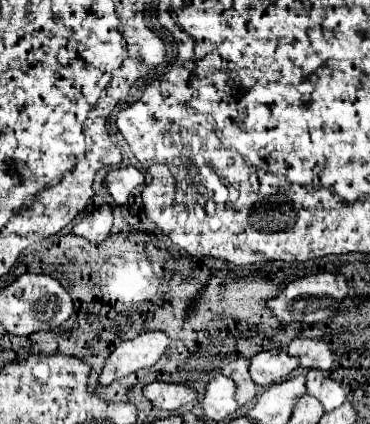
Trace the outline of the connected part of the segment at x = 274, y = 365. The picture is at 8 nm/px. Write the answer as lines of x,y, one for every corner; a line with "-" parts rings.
280,349
262,351
250,359
252,381
262,387
284,381
296,367
298,367
298,359
286,355
286,351

